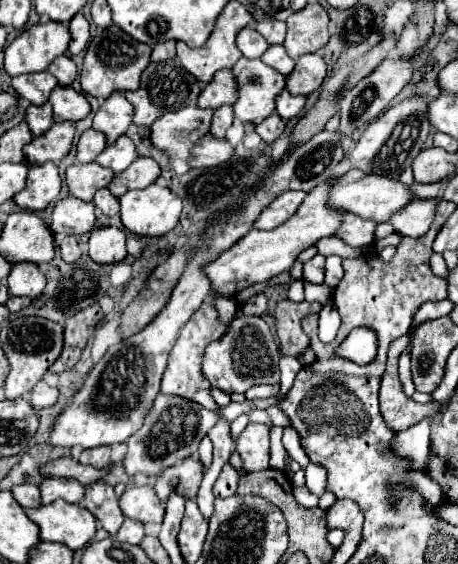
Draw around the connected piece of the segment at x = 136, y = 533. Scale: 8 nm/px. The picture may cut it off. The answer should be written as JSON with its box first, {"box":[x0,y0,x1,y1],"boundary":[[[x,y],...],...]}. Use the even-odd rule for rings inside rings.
{"box":[114,518,144,544],"boundary":[[[126,518],[114,538],[118,542],[126,542],[126,544],[140,544],[140,540],[144,538],[144,526],[140,522]]]}

